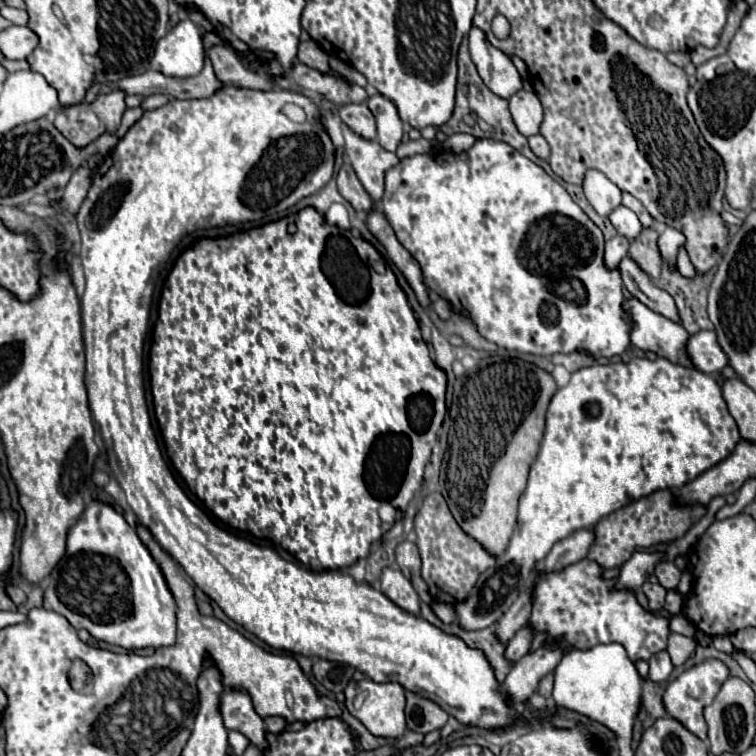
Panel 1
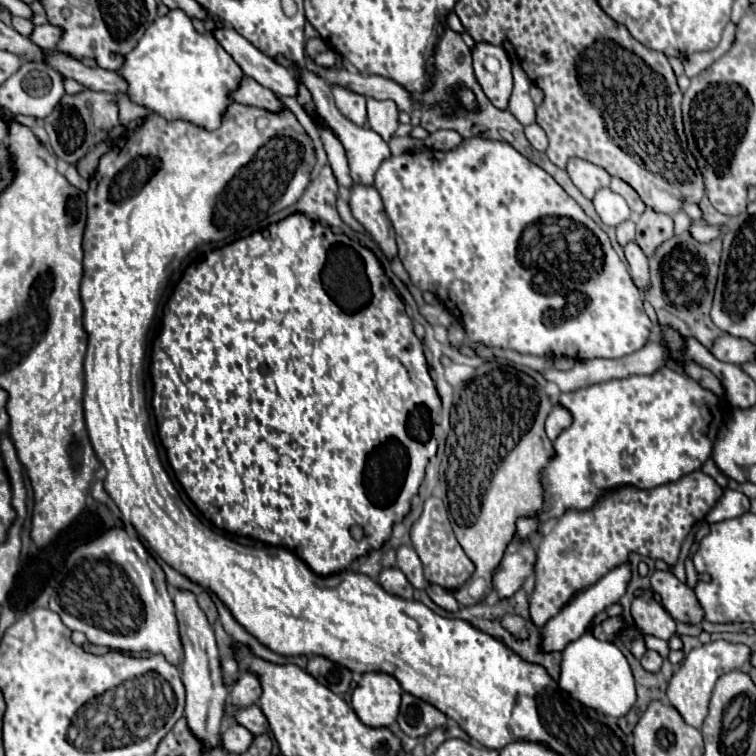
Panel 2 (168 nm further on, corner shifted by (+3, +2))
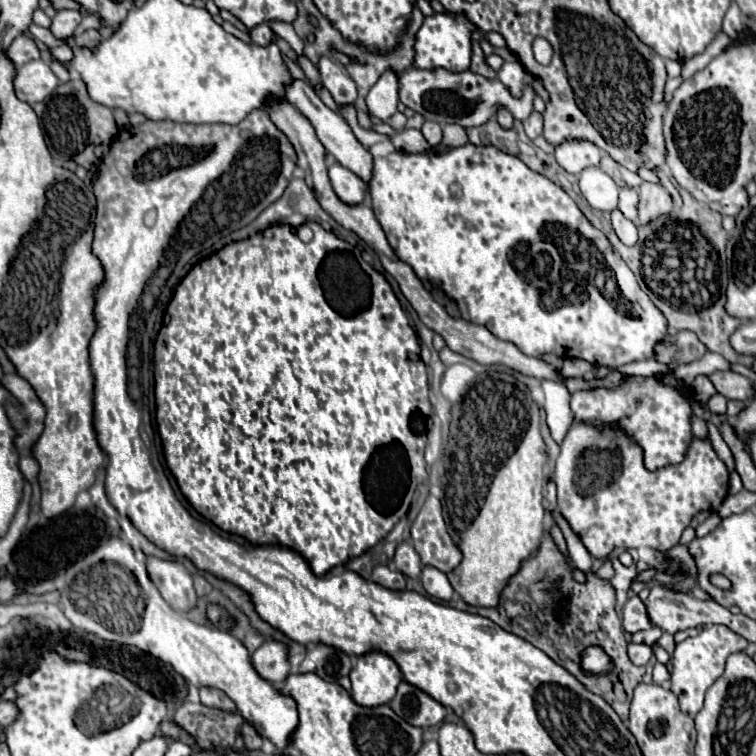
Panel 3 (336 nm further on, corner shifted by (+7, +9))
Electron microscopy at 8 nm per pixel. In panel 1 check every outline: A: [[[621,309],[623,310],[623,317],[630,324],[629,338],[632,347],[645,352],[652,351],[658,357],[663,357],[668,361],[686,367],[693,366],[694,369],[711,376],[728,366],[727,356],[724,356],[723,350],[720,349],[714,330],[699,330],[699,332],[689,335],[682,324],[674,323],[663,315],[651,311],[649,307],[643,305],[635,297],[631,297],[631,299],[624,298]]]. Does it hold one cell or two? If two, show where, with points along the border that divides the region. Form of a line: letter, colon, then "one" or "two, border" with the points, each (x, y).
A: two, border (689, 335), (686, 338), (684, 352), (692, 365)

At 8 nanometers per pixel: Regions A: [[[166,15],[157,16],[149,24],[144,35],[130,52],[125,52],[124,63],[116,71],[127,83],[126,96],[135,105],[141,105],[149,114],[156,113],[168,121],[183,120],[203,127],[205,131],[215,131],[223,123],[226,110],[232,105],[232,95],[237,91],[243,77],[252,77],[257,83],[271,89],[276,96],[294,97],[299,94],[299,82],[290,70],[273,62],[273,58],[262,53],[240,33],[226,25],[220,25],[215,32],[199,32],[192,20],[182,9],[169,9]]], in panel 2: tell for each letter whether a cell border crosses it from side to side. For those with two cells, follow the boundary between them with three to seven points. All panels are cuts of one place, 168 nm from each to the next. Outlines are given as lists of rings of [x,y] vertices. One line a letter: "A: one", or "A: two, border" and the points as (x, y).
A: two, border (213, 33), (219, 44), (234, 59), (245, 75)

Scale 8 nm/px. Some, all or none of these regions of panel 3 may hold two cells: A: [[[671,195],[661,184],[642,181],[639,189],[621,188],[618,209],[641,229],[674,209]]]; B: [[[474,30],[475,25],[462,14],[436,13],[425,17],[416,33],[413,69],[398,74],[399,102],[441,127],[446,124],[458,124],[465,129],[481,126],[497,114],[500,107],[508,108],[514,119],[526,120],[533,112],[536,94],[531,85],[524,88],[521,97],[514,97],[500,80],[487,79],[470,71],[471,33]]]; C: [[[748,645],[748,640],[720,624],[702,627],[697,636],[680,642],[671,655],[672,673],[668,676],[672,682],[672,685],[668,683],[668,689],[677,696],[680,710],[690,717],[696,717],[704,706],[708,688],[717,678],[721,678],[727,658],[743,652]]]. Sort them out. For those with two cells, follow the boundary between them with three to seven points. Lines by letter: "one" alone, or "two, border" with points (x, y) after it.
A: two, border (638, 189), (637, 206), (637, 222)
B: two, border (413, 68), (434, 69), (436, 67), (443, 67), (454, 71), (468, 70)
C: one

